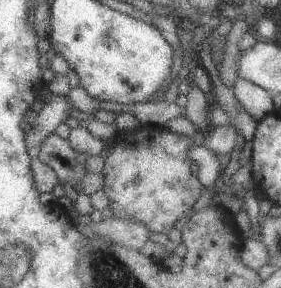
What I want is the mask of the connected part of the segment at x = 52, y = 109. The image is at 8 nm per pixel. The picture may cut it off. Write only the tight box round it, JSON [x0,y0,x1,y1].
[26,93,74,158]

